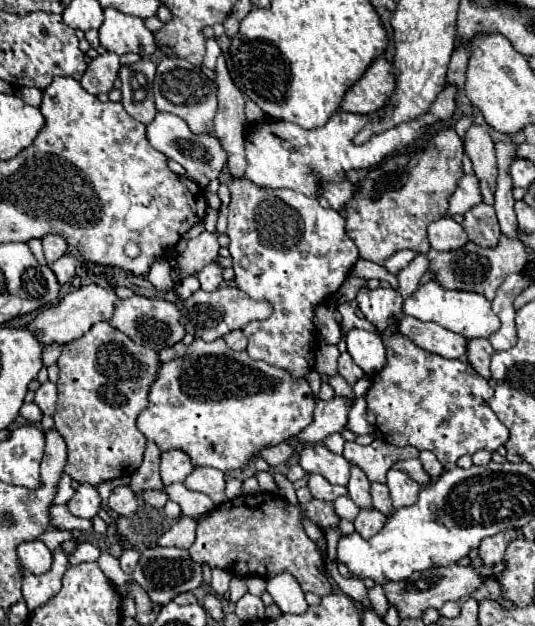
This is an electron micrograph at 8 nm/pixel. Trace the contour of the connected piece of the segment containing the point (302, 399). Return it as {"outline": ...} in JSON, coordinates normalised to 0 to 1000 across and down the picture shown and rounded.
{"outline":[[[406,540],[398,546],[361,543],[342,572],[301,581],[286,617],[279,617],[279,649],[260,661],[256,684],[279,706],[290,706],[301,722],[342,719],[361,744],[394,744],[417,754],[462,744],[492,716],[525,709],[559,693],[585,668],[593,636],[585,633],[574,607],[548,607],[536,591],[480,578],[458,559],[436,562]]]}

